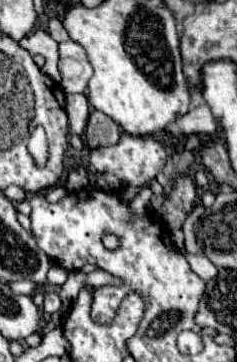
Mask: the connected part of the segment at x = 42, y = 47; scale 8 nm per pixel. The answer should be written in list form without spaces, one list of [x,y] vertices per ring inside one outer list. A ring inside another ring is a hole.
[[[36,28],[32,30],[30,34],[26,34],[24,38],[18,40],[18,44],[30,54],[30,56],[36,56],[36,54],[42,54],[46,58],[46,64],[44,64],[44,74],[48,74],[54,82],[60,82],[60,72],[56,68],[56,62],[58,62],[58,42],[42,28]]]

